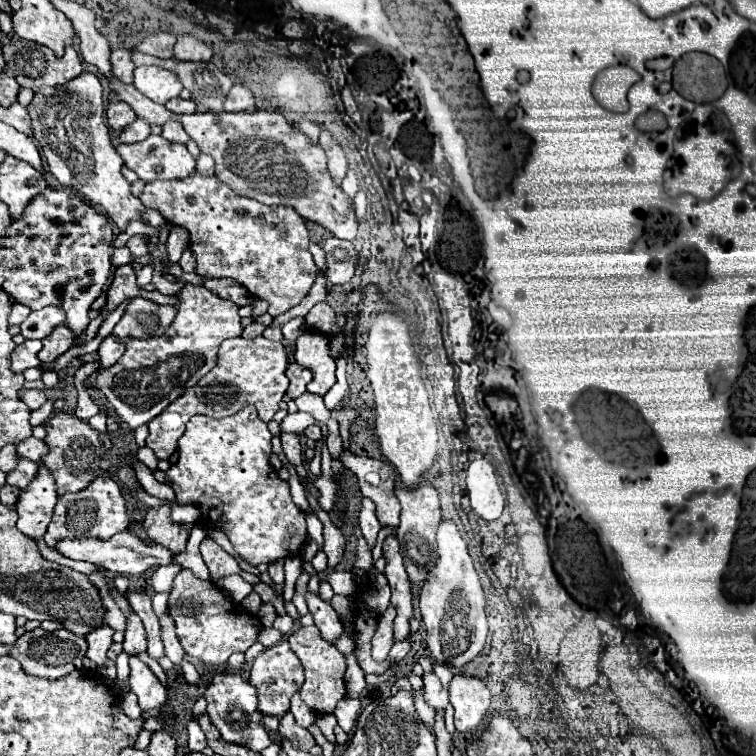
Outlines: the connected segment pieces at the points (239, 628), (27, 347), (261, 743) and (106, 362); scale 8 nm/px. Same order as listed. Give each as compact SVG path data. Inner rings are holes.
M182 570L176 576L168 600L168 612L176 622L176 634L186 654L216 666L226 664L234 652L246 652L252 644L256 644L262 628L256 616L232 606L232 602L220 594L214 582L198 580L190 570Z
M26 340L24 344L16 346L14 352L12 352L12 370L24 372L26 368L40 366L40 362L38 362L40 348L42 348L40 340Z
M216 674L204 692L208 700L208 714L212 724L220 730L222 738L232 744L248 746L254 752L270 746L270 734L262 724L262 714L258 712L258 692L254 686L240 674Z
M108 336L108 338L104 338L104 342L100 344L98 354L100 354L100 364L102 364L100 368L106 368L106 366L112 366L114 362L118 362L118 360L122 358L124 346L116 340L116 336Z

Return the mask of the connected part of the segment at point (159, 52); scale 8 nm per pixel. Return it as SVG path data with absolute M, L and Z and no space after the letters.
M158 32L158 34L152 34L146 40L142 40L138 44L138 50L146 52L146 54L152 54L152 56L158 56L158 58L170 58L174 42L176 42L174 34Z

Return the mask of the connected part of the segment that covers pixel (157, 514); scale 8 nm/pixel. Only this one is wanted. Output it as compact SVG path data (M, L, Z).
M164 502L158 508L150 508L144 520L144 528L150 540L154 540L156 544L162 544L174 554L180 554L186 548L190 528L186 524L172 522L170 514L172 514L170 502Z

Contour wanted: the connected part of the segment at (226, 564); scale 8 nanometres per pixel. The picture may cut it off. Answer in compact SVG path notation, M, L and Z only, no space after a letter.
M206 536L200 544L200 554L210 570L210 576L212 580L216 582L218 578L222 576L228 576L228 574L238 574L240 572L240 566L238 562L224 550L220 548L210 536Z

